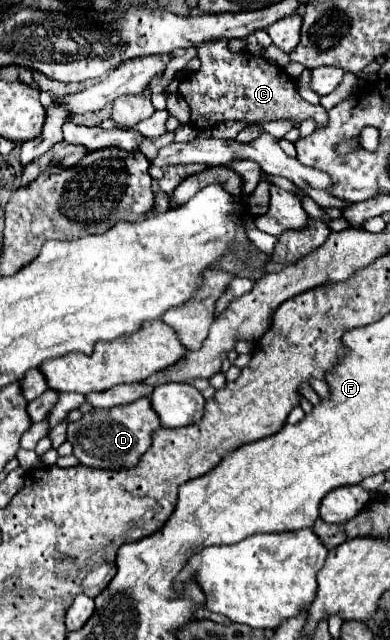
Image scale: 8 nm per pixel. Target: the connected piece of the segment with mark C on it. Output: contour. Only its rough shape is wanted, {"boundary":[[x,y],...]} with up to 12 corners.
{"boundary":[[228,40],[197,47],[182,80],[192,126],[228,120],[326,122],[296,82]]}

